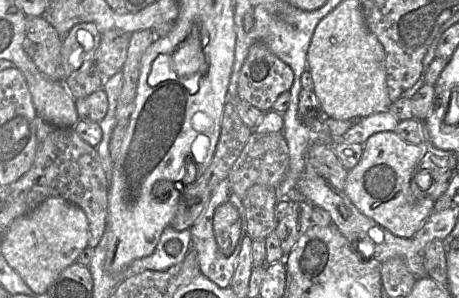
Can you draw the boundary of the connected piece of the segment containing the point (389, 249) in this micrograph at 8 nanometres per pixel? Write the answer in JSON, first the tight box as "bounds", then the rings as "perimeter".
{"bounds":[371,230,427,279],"perimeter":[[[385,230],[383,235],[382,242],[374,243],[371,259],[384,262],[391,257],[398,257],[406,263],[417,279],[427,276],[423,252],[417,249],[412,238],[398,237],[388,230]]]}

